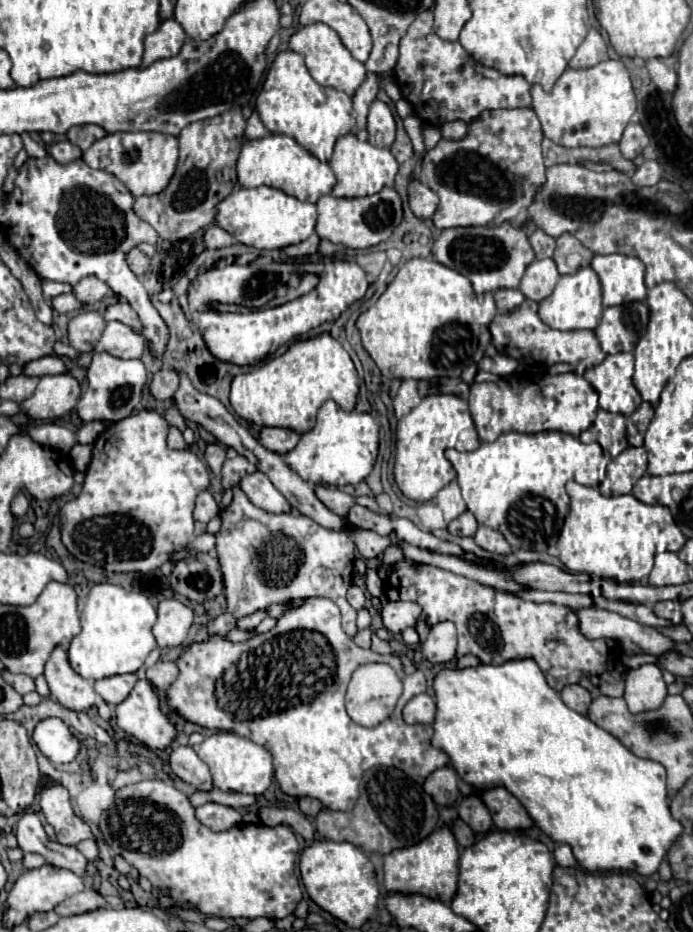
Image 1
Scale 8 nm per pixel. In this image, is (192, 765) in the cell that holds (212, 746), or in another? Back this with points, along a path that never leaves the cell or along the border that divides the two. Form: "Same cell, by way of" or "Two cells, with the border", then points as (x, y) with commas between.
Two cells, with the border (198, 754), (198, 756), (209, 766), (213, 788)

